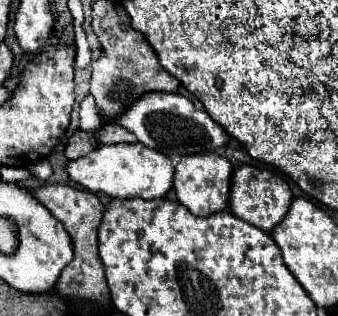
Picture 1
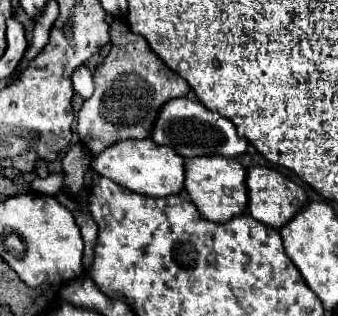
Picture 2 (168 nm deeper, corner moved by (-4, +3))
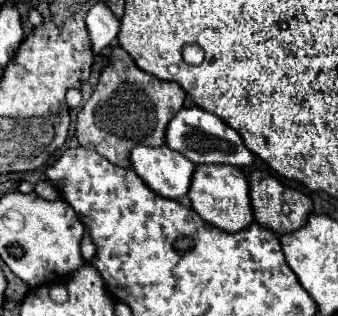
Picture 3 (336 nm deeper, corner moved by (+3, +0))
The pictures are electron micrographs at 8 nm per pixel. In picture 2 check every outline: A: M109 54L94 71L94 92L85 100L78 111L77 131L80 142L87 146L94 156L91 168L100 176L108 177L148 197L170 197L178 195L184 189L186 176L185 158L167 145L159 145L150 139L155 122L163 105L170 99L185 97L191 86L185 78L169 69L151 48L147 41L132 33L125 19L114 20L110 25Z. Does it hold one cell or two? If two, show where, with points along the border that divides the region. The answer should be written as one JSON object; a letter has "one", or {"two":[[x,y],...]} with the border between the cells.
{"A":{"two":[[149,138],[120,140],[94,156]]}}

